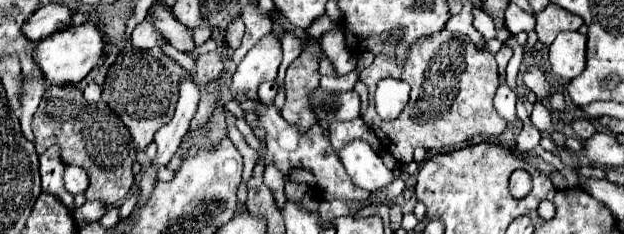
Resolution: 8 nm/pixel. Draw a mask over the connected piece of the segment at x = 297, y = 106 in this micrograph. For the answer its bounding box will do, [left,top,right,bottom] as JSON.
[282,53,318,131]

